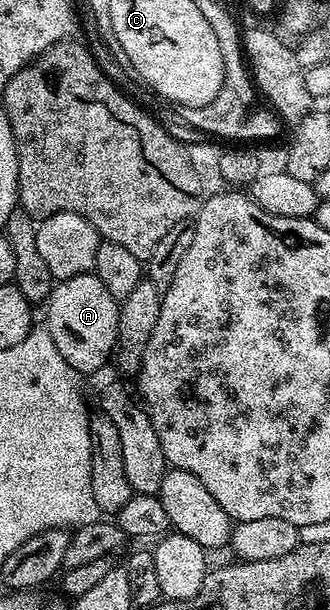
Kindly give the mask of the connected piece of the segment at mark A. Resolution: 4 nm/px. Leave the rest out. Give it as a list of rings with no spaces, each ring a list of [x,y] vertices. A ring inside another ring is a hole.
[[[95,273],[79,274],[78,276],[63,278],[53,285],[51,296],[46,303],[45,323],[51,332],[52,344],[58,348],[59,354],[72,368],[81,375],[88,376],[98,371],[116,350],[117,324],[120,315],[119,301],[110,295],[102,280],[98,280]]]

